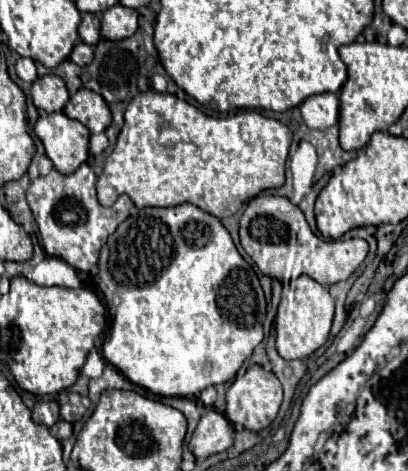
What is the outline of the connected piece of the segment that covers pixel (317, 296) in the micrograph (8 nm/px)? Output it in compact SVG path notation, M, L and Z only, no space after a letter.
M299 276L291 282L291 292L281 296L279 312L275 318L275 332L277 332L277 352L285 360L297 360L311 356L317 348L321 348L331 330L333 322L333 298L325 286L315 282L309 276Z

